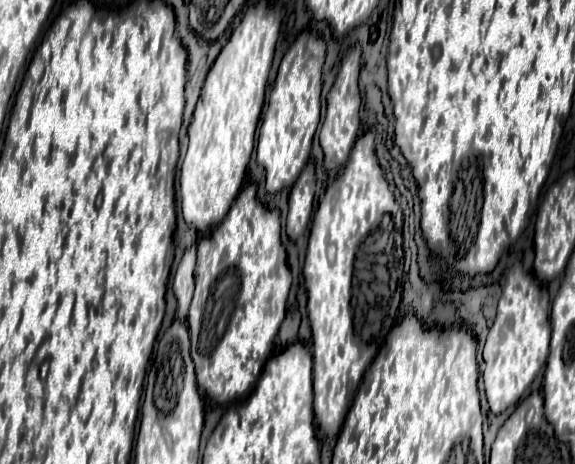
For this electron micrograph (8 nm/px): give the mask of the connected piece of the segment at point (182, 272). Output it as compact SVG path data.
M196 248L186 250L174 278L174 294L178 298L178 320L186 322L188 308L194 294L194 264L196 264Z

